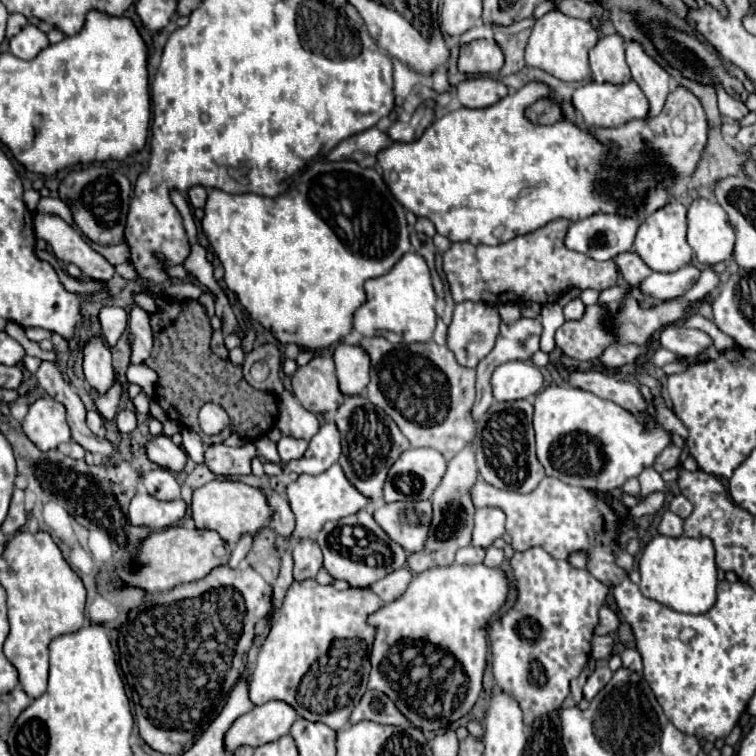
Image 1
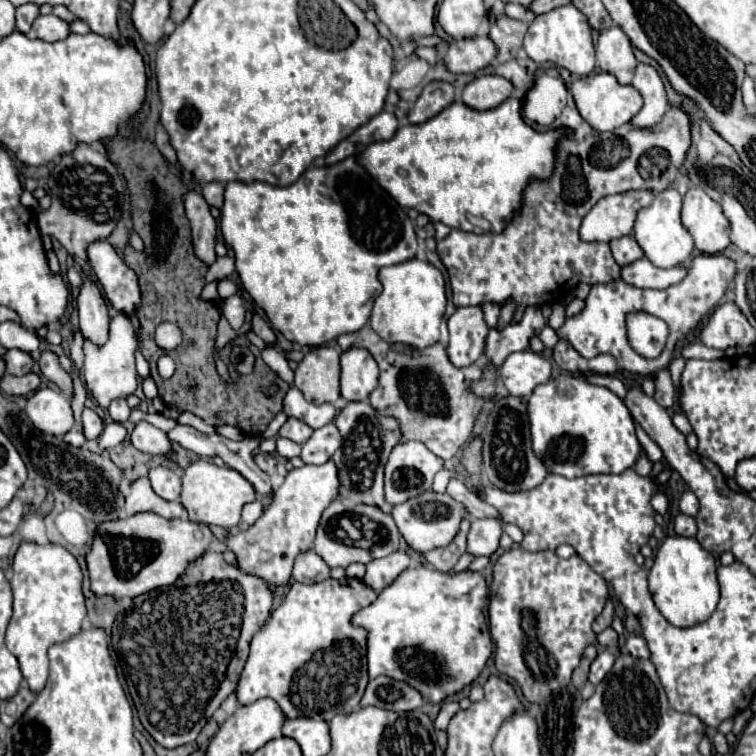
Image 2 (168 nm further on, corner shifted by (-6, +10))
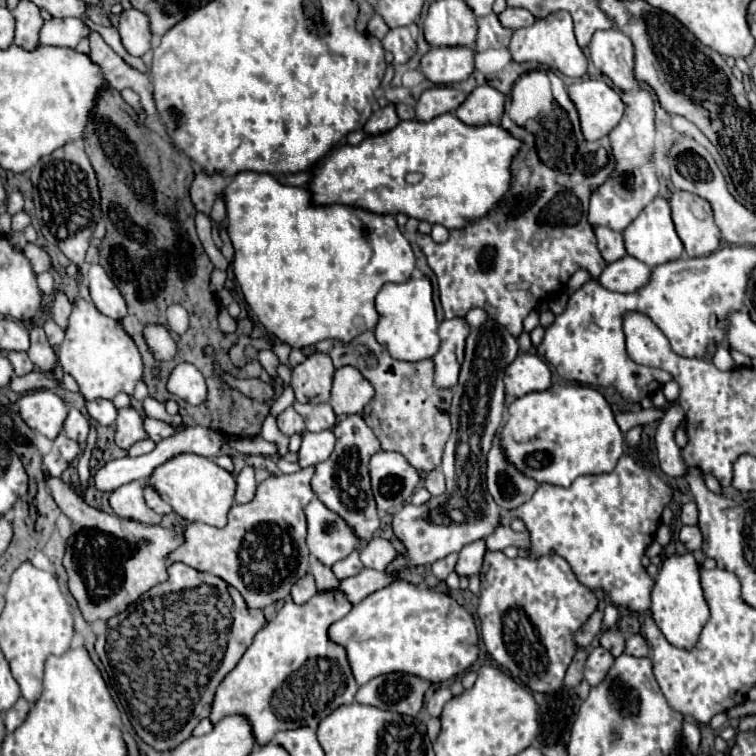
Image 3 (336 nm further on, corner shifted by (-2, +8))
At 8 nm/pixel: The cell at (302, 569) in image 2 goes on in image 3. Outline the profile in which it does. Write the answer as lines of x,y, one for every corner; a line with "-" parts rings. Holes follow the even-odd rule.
311,573
303,575
291,589
291,597
295,603
305,603
309,601
313,595
317,593
317,585
315,585
315,579

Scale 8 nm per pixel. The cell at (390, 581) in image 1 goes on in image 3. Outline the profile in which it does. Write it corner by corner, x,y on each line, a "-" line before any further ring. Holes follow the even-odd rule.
371,539
365,549
361,551
361,561
365,567
375,569
375,571
385,571
395,559
397,559
397,549
387,541
387,539

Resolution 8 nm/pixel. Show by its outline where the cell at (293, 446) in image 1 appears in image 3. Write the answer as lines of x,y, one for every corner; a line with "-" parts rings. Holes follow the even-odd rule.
287,407
279,417
277,417
277,425
279,431
285,435
295,435
295,433
303,433
305,431
305,423
301,419
301,415
297,415
297,411
293,411
293,407

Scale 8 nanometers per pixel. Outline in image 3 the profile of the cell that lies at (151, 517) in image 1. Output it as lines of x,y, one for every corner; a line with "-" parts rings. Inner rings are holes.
131,481
131,483
115,489
113,495
109,497
109,503
111,503
113,511
125,519
133,519
133,521
147,523
147,525
157,525
163,519
163,515
159,515
151,507
147,507
141,481

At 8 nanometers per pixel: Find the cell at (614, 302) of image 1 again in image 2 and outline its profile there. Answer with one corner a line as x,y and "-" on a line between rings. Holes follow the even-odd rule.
723,253
717,255
697,255
687,263
687,275
677,283
663,291
657,289
637,289
633,285
623,283
621,279
593,285
591,293
585,299
585,307
581,313
569,317
561,329
557,329
559,339
567,339
573,349
583,355
585,359
595,357
597,353
611,353
617,359
619,369
625,369
635,375
655,375
661,369
667,369
673,351
677,347
677,341
683,341
687,333
691,333
703,317
707,317
713,307
721,301
723,293
735,279
737,265
733,259
725,257
-
633,311
645,311
659,319
663,319
669,325
669,341
663,349
663,353
657,359
641,359
627,341
627,327
625,327
625,315

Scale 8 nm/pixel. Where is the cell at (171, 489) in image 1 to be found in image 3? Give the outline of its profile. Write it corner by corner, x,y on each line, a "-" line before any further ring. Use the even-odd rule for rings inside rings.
145,485
145,501
147,501
147,505
153,509
153,511
157,511
157,513
171,513
171,505
167,503
167,501
163,501
161,499
161,495
151,487
151,485

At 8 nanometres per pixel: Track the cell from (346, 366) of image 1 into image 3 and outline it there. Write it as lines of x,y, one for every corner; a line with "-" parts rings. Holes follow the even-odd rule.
345,365
335,371
331,389
331,407
337,415
361,413
373,397
373,385
353,365

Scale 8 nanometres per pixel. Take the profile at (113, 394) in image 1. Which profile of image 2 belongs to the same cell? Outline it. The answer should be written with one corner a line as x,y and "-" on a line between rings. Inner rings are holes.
113,315
109,319
109,339
105,345
93,345
93,341
85,339
83,351
85,351
85,365
83,365
83,379
85,379
85,387
89,391
89,395
93,395
93,399
107,409
109,403
113,399
119,397
129,397
139,381
137,381
137,373
135,373
135,351
137,351
139,343
135,337
135,329
129,321
127,315

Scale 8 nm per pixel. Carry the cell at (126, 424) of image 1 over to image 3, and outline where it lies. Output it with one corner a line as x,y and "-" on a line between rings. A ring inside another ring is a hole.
99,399
93,403
87,403
87,411
101,425
113,425
117,419
117,409
115,409
113,401
109,401
109,399

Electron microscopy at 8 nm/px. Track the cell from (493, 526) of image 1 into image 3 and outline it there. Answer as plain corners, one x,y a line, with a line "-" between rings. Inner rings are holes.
483,539
465,545
465,547
459,551
459,561
457,561
455,571
457,571
459,575
467,575
467,577
471,577
473,573
481,571
485,551
487,551
487,547
485,547
485,541
483,541

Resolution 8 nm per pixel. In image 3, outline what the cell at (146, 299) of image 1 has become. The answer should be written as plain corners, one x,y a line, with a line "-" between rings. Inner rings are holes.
91,263
85,267
85,279
89,283
91,299
95,307
111,317
121,321
127,315
127,303
119,291
119,287
113,283
113,279
107,275
107,271
99,263

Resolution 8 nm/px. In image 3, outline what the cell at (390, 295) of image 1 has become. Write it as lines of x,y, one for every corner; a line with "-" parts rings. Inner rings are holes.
425,275
411,277
405,283
385,283
383,289
377,293
375,307
379,313
375,337
393,359
421,361
433,357
439,351
439,323
435,317
433,287

